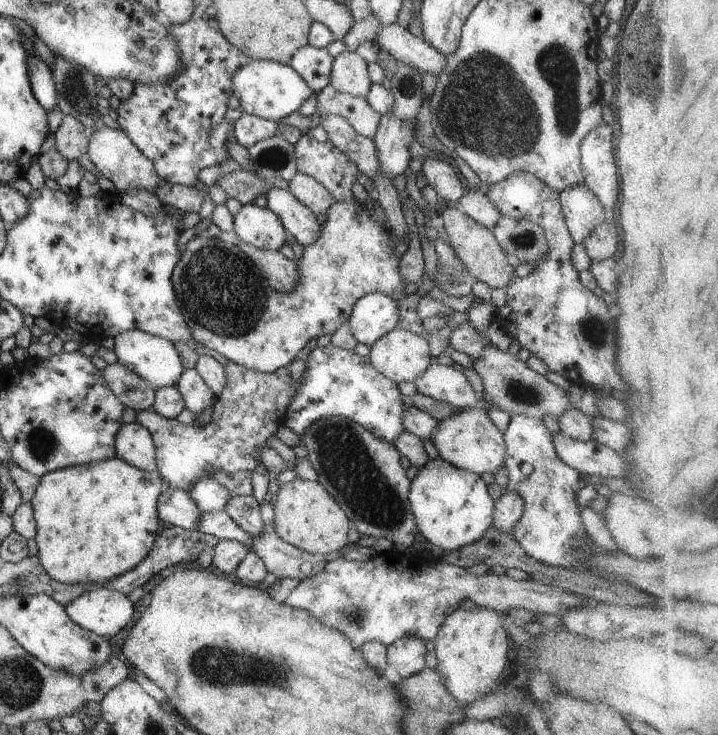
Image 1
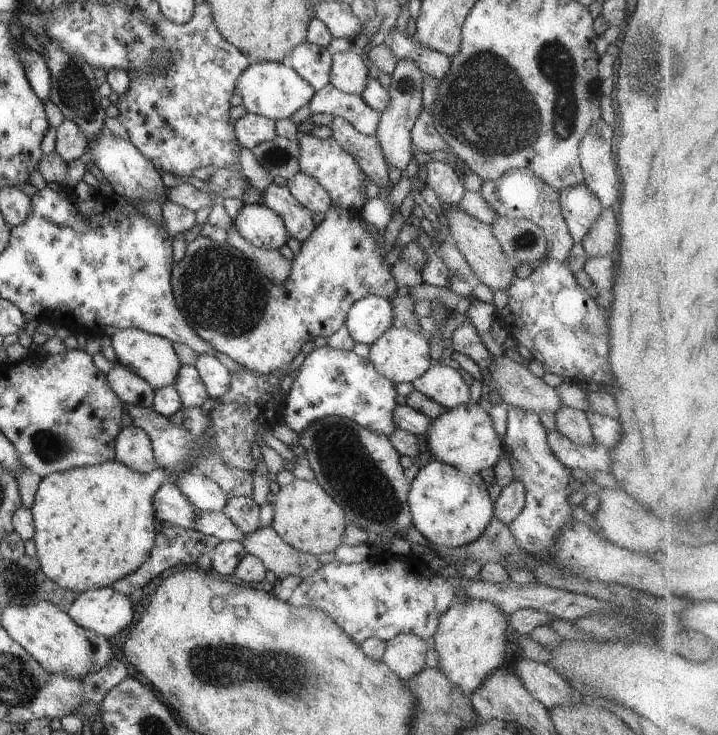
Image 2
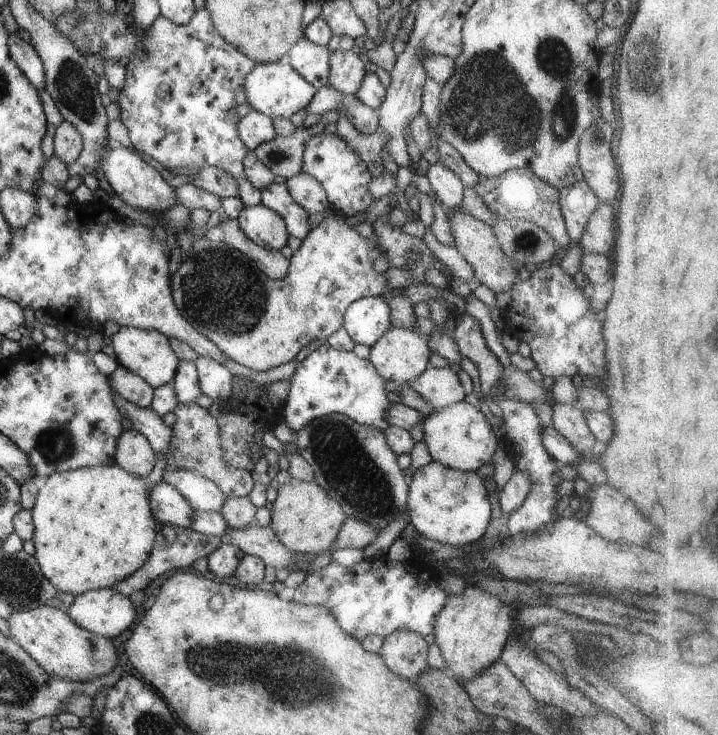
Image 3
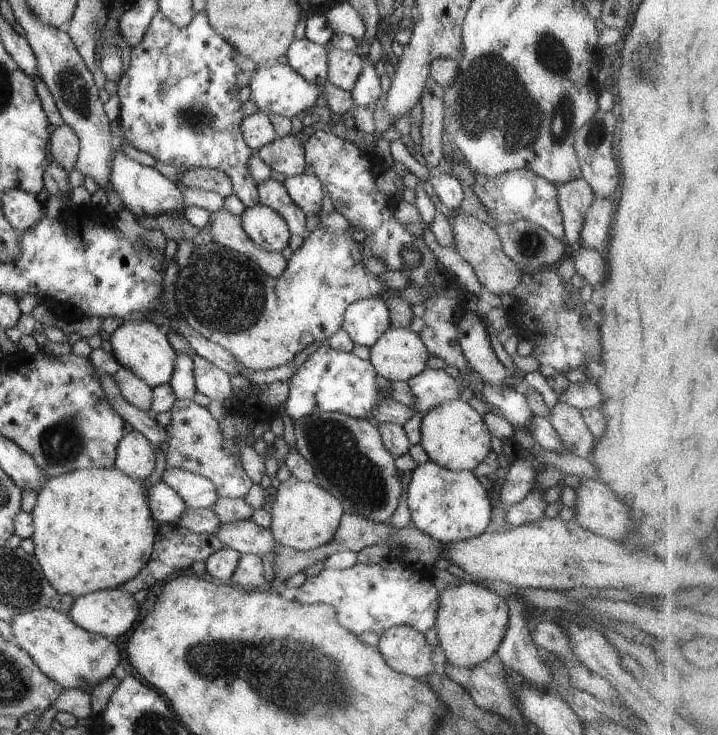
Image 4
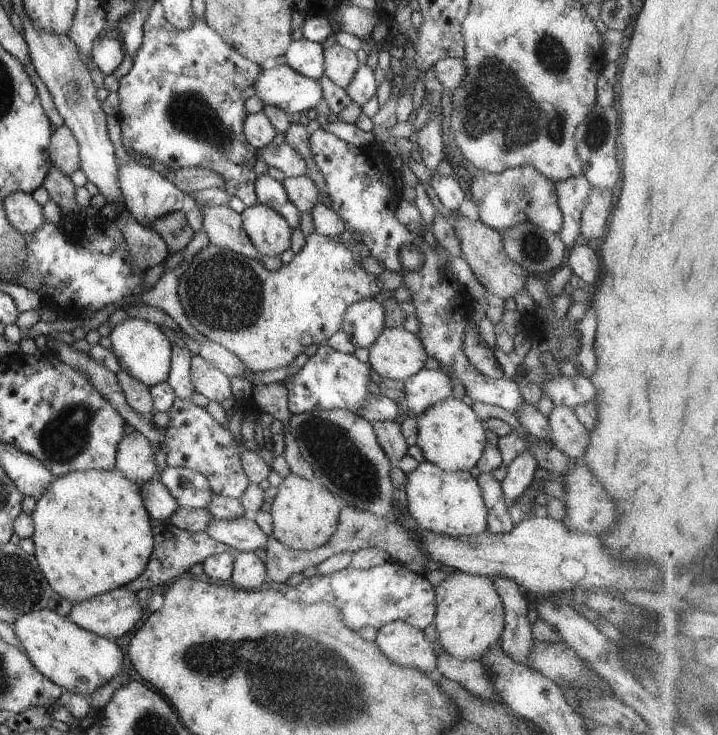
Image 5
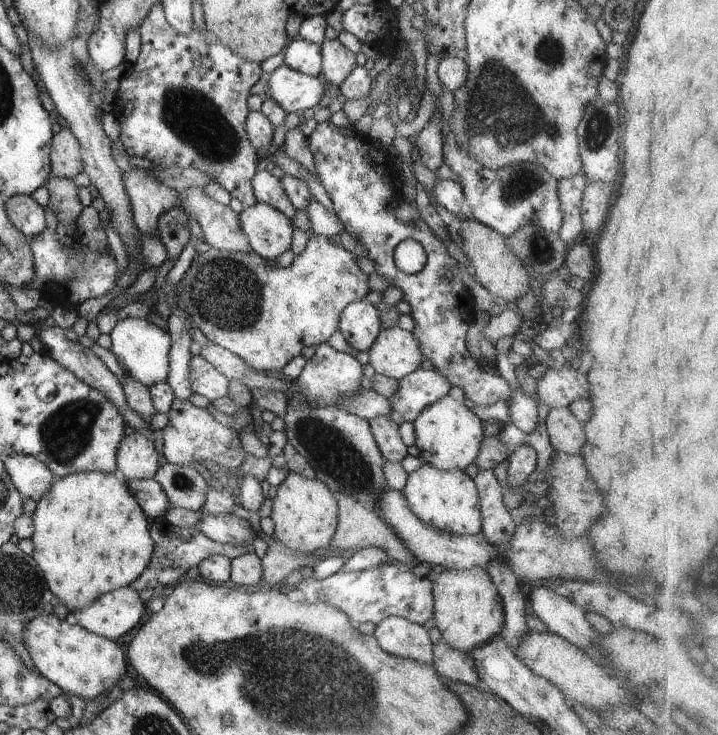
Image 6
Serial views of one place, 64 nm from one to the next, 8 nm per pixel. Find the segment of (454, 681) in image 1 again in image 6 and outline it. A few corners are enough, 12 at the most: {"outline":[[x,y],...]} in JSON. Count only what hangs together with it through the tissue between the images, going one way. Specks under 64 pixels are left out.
{"outline":[[445,569],[431,583],[434,622],[450,648],[503,633],[486,569]]}

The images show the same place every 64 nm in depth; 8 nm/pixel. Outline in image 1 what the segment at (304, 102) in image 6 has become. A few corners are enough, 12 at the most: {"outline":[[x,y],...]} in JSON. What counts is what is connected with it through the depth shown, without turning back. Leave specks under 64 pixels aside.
{"outline":[[260,59],[234,74],[244,113],[276,122],[314,94],[290,65]]}

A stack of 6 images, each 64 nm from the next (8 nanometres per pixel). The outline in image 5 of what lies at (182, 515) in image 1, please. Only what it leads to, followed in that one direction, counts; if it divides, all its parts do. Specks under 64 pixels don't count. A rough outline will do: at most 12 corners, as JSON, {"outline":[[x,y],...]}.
{"outline":[[157,478],[140,484],[150,518],[168,521],[179,508]]}

